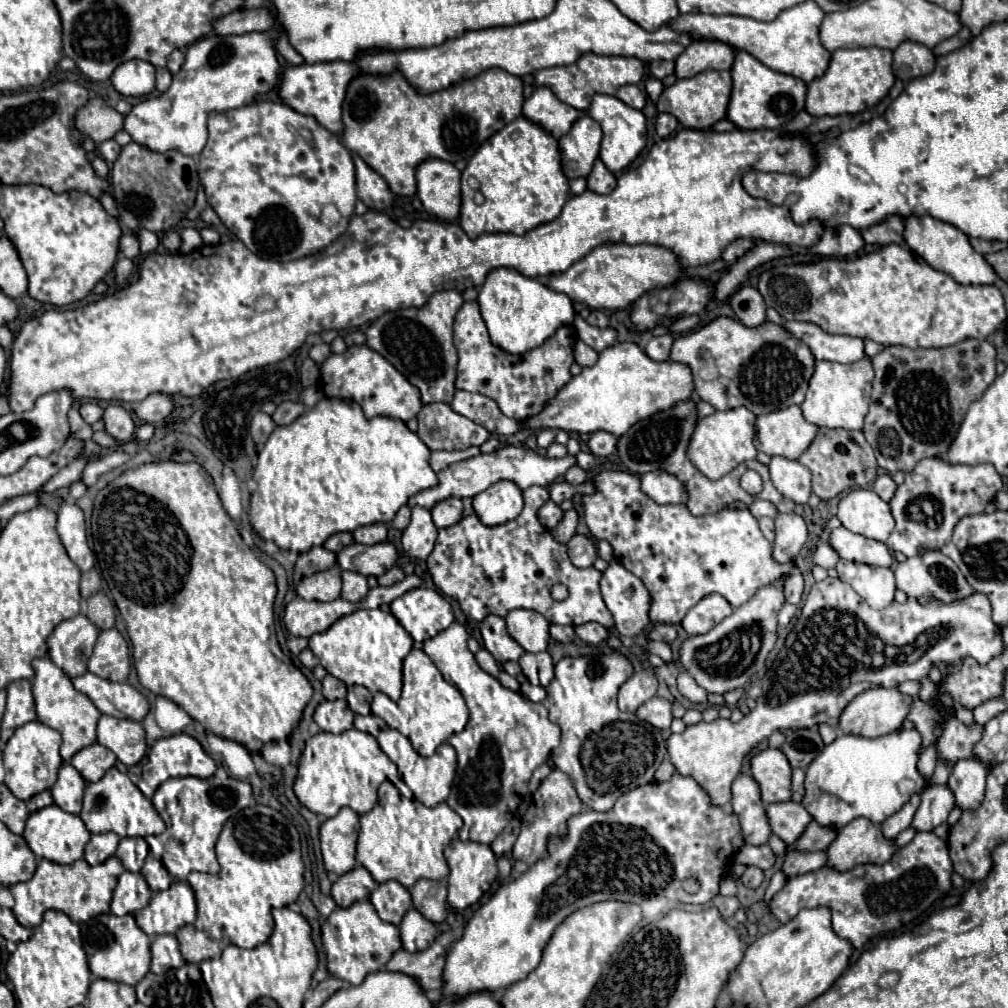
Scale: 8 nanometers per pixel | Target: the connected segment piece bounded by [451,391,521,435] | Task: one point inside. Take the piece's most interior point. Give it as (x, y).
(484, 411)

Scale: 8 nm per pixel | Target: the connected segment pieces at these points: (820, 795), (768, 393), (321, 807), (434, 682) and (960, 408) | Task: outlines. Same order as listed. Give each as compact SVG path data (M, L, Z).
M899 729L883 737L867 739L859 735L839 735L829 743L809 765L805 777L805 809L815 817L817 823L843 827L855 817L867 817L873 823L883 823L889 815L901 809L901 805L911 797L899 791L901 779L911 779L917 793L923 791L925 779L917 771L917 761L921 753L919 731Z
M719 317L679 337L673 343L669 359L691 369L695 395L711 403L717 411L747 407L755 415L801 405L815 365L809 347L793 339L781 325L765 321L751 329L729 317Z
M349 729L341 735L321 731L307 741L307 747L299 759L295 795L307 809L323 817L335 817L341 807L351 807L363 815L375 807L377 789L385 779L395 784L400 778L395 763L381 751L373 735L359 729Z
M411 649L403 661L403 693L399 701L391 701L385 693L375 693L371 713L381 717L391 729L401 731L413 743L413 749L423 757L433 755L435 749L453 733L463 731L469 719L463 695L455 685L443 679L441 671L423 649Z
M965 339L957 345L943 349L909 349L909 347L885 347L879 351L873 361L875 379L869 413L865 417L863 435L875 451L879 467L887 469L891 475L897 471L913 471L913 467L927 457L943 457L953 443L967 407L987 391L995 381L997 371L997 353L989 341Z

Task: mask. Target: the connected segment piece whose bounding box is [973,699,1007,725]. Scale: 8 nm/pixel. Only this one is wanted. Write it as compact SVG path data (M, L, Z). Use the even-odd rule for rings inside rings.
M991 699L991 701L987 701L987 703L981 703L979 707L975 707L975 721L977 723L981 723L981 725L985 725L991 717L995 717L995 715L999 715L1001 711L1005 711L1007 709L1007 705L1003 703L1003 701L999 701L999 699Z

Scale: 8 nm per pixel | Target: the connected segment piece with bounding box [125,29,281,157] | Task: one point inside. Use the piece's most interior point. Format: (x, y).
(228, 71)

